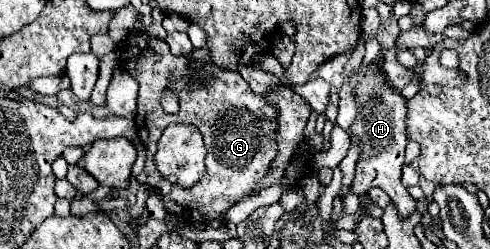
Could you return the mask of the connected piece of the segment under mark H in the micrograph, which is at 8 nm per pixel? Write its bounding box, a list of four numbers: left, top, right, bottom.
[350,59,416,219]

